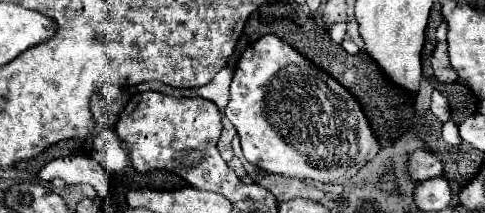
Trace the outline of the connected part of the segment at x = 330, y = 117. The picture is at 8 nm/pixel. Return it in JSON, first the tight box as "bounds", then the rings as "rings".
{"bounds":[224,34,380,184],"rings":[[[274,34],[262,36],[240,56],[230,84],[230,102],[224,114],[238,130],[244,158],[254,166],[280,176],[342,184],[380,150],[380,142],[360,102],[336,78],[320,70],[316,64],[312,64]]]}

